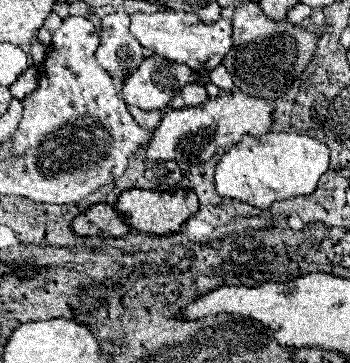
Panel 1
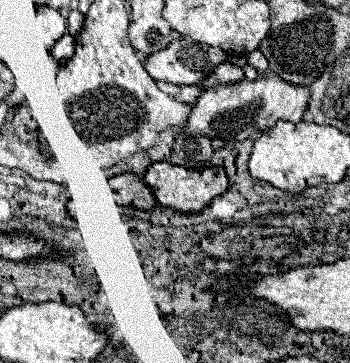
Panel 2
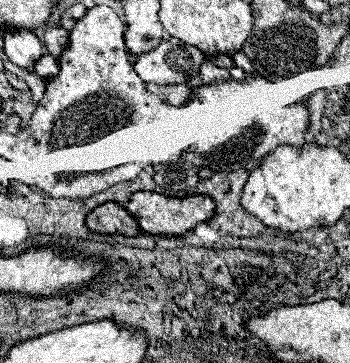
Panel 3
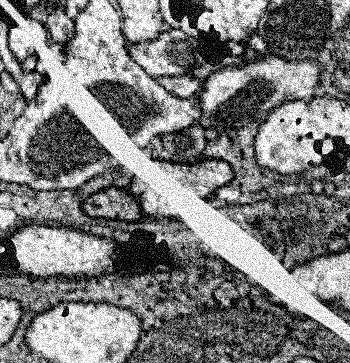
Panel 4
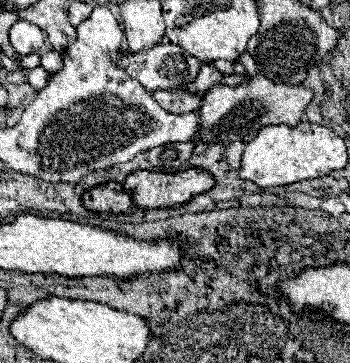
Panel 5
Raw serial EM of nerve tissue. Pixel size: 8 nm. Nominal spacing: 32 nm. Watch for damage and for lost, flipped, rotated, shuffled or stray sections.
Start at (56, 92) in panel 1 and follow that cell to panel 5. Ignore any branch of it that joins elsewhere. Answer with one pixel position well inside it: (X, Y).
(92, 119)

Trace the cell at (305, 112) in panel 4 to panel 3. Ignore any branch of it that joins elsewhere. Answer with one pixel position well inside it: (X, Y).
(288, 191)

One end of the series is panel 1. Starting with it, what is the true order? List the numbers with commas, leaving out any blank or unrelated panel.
1, 2, 3, 4, 5

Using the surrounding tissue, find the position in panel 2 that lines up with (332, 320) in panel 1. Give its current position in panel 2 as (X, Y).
(349, 311)

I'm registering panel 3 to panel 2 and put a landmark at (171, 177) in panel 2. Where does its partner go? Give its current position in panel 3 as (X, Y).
(152, 205)

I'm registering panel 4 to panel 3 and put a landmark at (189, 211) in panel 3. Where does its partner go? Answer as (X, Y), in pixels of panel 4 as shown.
(206, 177)

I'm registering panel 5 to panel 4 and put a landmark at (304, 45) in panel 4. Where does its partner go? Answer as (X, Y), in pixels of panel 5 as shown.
(289, 72)

